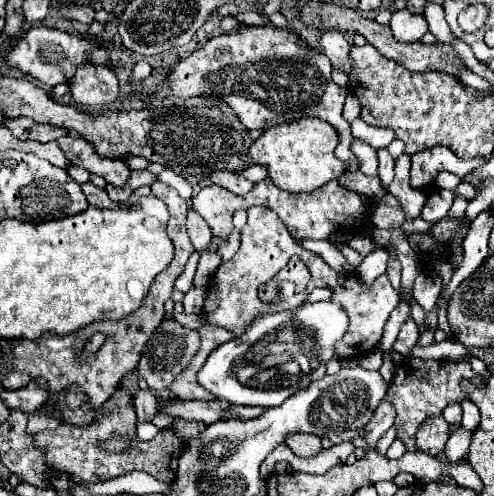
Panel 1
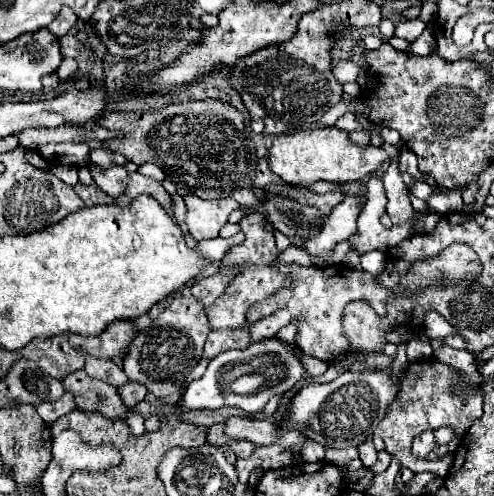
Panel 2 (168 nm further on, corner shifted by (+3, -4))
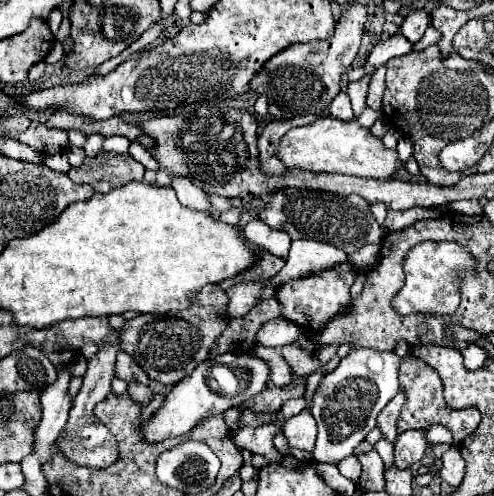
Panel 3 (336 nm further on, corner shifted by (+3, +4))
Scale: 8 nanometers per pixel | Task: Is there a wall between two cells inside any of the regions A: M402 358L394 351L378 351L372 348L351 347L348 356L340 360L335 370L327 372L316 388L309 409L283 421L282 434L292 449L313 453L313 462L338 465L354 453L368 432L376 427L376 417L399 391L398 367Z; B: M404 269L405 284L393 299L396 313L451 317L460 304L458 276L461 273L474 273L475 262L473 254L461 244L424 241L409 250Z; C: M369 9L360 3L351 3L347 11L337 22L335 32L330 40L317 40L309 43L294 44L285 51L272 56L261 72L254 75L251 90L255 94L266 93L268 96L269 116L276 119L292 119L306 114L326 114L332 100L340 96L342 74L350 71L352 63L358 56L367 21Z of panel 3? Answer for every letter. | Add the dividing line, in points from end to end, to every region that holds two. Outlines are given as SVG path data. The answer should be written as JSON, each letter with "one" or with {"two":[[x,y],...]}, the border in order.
{"A":{"two":[[309,408],[316,424],[313,452]]},"B":"one","C":"one"}

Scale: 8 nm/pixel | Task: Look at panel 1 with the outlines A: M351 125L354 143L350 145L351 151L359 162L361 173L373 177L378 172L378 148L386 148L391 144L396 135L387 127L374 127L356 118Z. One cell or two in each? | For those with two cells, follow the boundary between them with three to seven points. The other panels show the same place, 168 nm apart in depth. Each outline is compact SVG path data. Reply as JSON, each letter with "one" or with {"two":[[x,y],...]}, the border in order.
{"A":{"two":[[354,139],[358,138],[368,143],[375,150]]}}

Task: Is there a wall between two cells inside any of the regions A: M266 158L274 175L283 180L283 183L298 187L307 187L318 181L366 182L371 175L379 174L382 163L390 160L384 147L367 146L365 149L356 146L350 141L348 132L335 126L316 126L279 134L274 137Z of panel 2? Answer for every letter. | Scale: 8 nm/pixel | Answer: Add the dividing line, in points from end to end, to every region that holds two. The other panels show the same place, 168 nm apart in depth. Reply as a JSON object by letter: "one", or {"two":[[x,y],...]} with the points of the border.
{"A":"one"}

